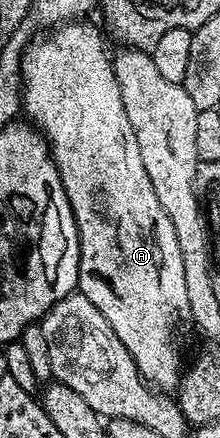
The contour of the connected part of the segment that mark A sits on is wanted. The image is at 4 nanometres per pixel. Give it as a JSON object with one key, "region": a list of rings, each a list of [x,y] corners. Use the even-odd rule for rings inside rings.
{"region":[[[67,23],[49,30],[50,37],[42,37],[39,41],[31,40],[27,44],[22,55],[22,71],[20,74],[20,88],[22,90],[22,106],[29,120],[39,130],[46,129],[78,129],[74,133],[74,189],[69,194],[70,210],[74,213],[74,221],[78,227],[78,242],[80,243],[80,267],[78,268],[78,289],[85,291],[86,297],[94,303],[94,306],[108,319],[112,331],[116,331],[116,337],[132,355],[136,363],[139,375],[146,383],[149,383],[158,391],[177,390],[178,382],[182,380],[184,361],[182,365],[182,341],[178,336],[187,328],[191,328],[190,308],[188,307],[188,290],[184,283],[184,259],[180,257],[180,243],[176,241],[176,231],[172,227],[172,219],[164,213],[164,207],[160,207],[160,199],[156,199],[156,191],[152,191],[152,179],[148,179],[148,171],[144,171],[144,159],[140,159],[140,146],[135,143],[136,131],[129,129],[128,111],[124,111],[124,99],[120,91],[120,83],[116,83],[114,74],[114,62],[111,54],[106,54],[106,45],[102,42],[102,33],[94,25],[82,25],[86,23]],[[50,89],[58,89],[62,98],[58,101],[58,113],[50,113]],[[122,147],[128,148],[130,153],[122,153]]]}

